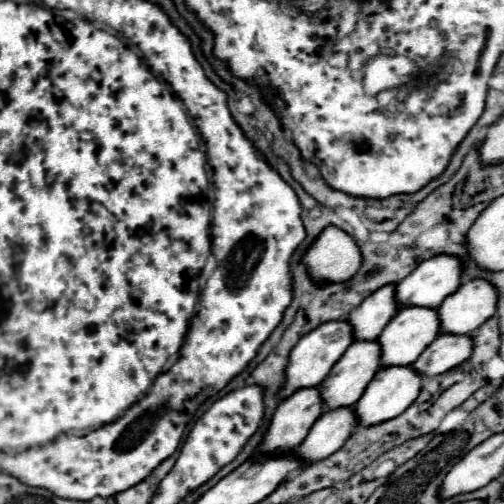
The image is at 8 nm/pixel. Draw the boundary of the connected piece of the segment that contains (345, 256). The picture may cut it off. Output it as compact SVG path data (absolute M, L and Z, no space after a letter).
M326 227L302 257L310 275L318 281L348 281L362 265L354 239L338 227Z

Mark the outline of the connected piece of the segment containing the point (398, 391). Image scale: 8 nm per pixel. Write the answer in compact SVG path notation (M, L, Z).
M382 367L382 369L378 369L374 379L368 383L366 391L354 405L354 417L356 417L358 425L370 427L370 425L394 419L396 415L400 415L414 403L414 399L420 393L420 387L422 387L422 377L416 375L416 371L412 371L410 367Z

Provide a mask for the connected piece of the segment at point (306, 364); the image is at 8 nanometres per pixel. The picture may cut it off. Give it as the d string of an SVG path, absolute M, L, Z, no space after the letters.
M328 321L328 323L322 323L320 327L316 327L314 331L310 331L308 335L304 335L296 343L296 347L290 351L288 367L284 371L284 385L278 391L278 399L282 401L300 389L318 387L324 381L324 375L328 375L328 371L332 369L332 363L336 363L336 359L340 359L340 355L344 355L344 351L350 347L352 341L354 341L352 327L346 321Z

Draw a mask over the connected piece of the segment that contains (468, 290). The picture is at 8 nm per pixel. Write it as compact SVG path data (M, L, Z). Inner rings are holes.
M484 279L464 281L436 309L440 331L448 335L468 335L488 321L496 311L498 291Z

